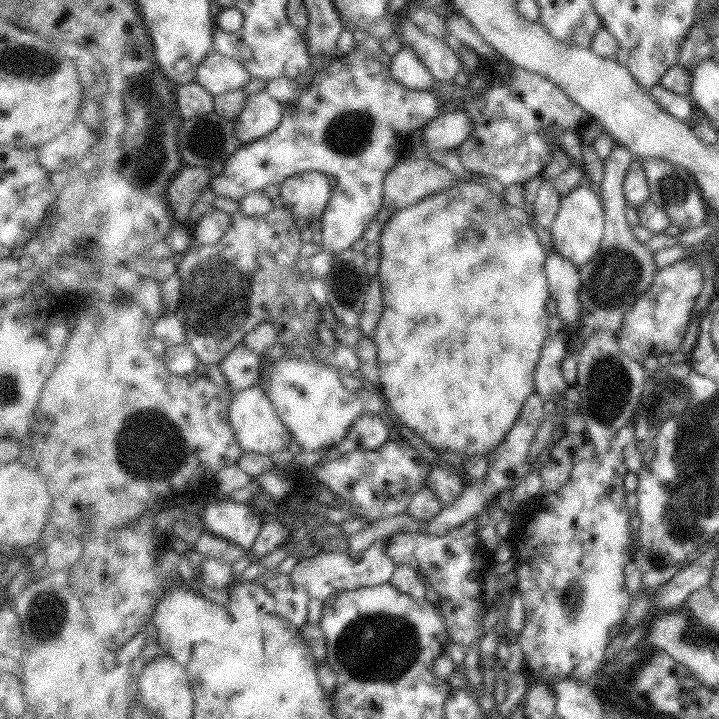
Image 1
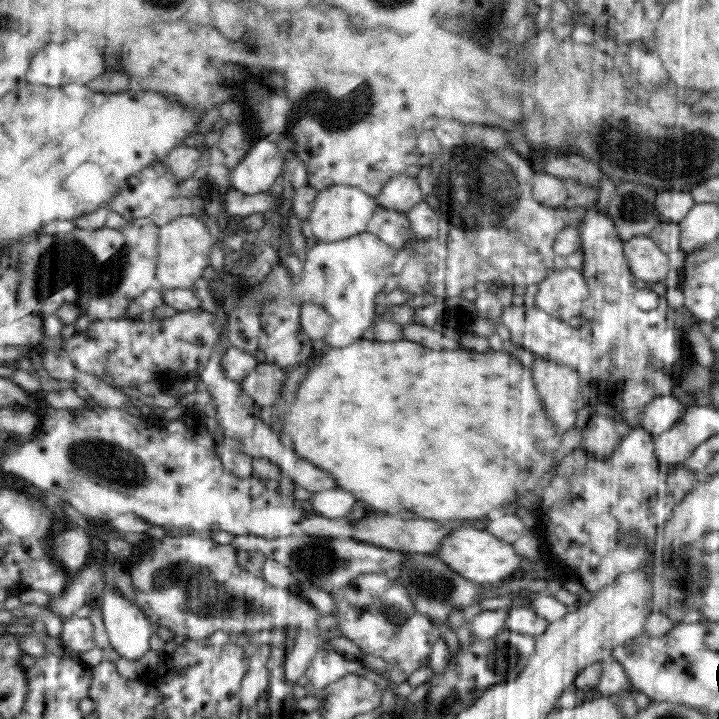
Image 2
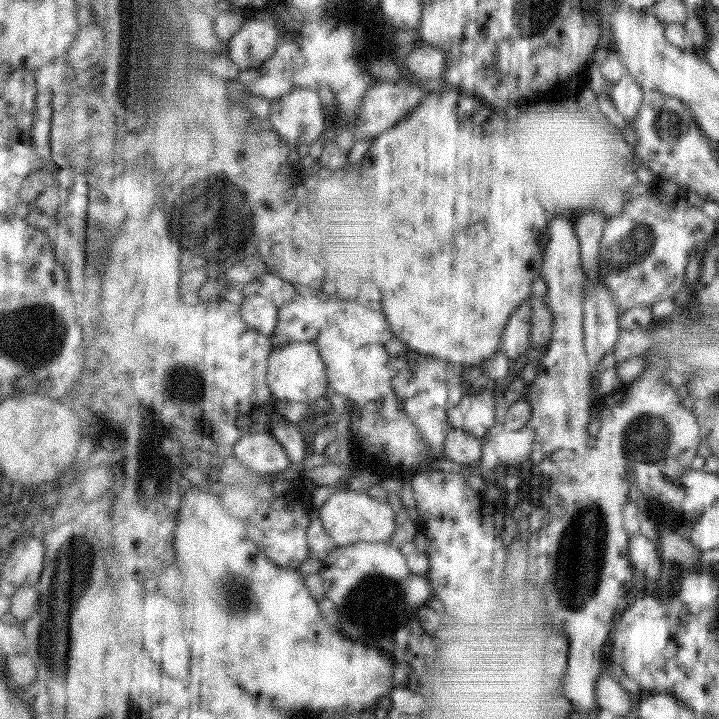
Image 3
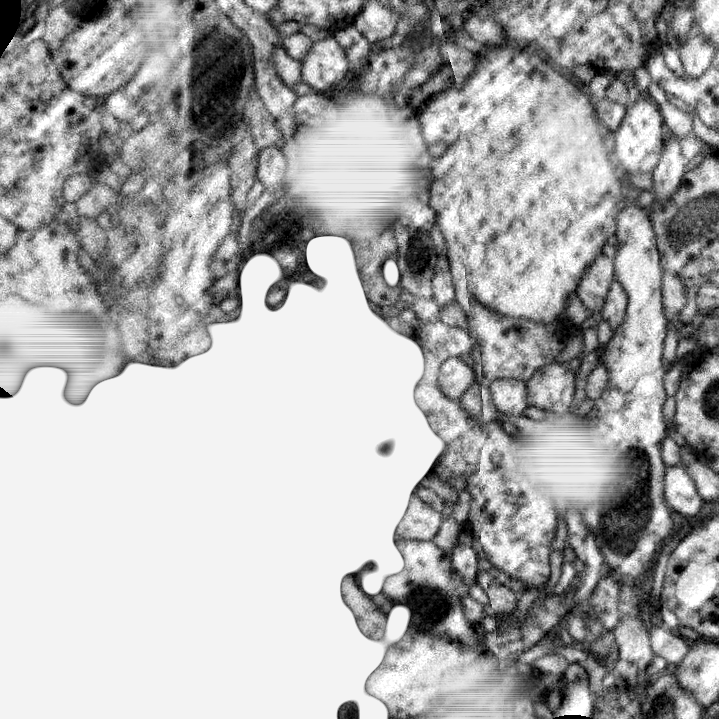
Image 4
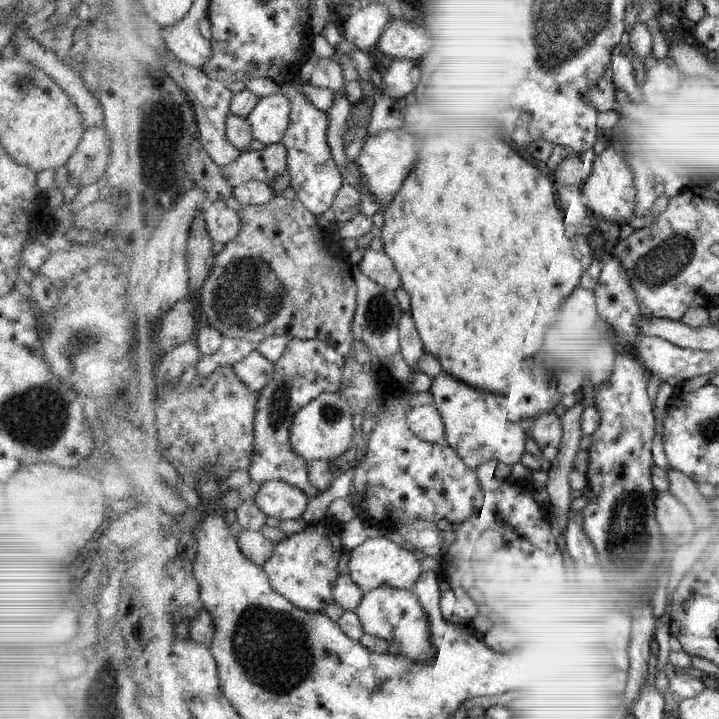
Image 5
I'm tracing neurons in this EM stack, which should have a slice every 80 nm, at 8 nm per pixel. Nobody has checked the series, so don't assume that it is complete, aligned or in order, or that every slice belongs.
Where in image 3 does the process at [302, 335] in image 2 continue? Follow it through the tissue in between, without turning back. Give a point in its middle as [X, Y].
[430, 409]

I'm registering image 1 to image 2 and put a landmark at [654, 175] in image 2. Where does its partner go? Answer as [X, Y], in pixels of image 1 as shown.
[171, 127]

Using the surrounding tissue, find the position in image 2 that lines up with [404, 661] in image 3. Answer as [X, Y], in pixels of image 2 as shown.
[7, 296]

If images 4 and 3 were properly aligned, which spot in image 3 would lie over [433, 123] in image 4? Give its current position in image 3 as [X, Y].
[358, 110]

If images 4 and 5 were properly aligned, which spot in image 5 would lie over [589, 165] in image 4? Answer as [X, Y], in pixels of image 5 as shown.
[551, 243]

